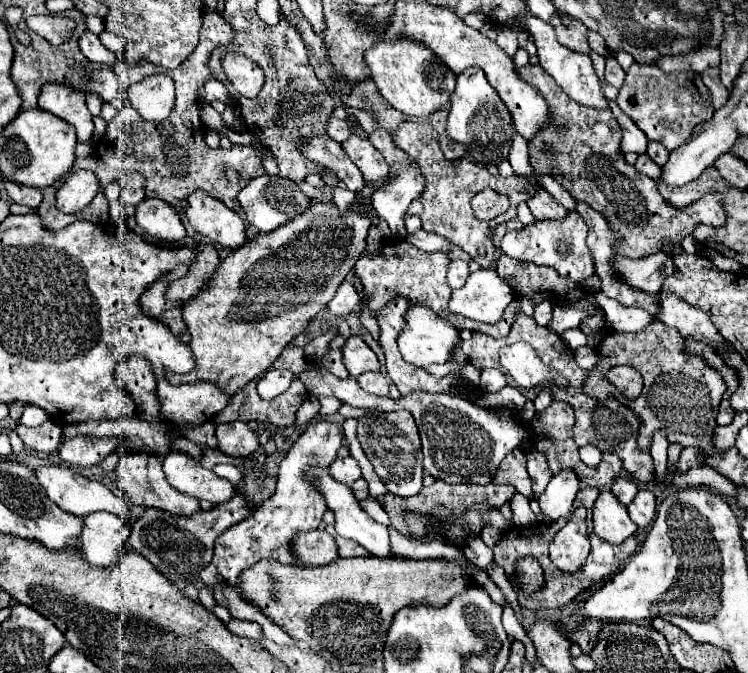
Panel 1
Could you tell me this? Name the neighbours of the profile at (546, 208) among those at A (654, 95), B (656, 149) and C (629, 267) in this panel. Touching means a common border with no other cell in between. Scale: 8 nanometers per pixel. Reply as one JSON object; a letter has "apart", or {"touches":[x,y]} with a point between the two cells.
{"A":"apart","B":"apart","C":"apart"}

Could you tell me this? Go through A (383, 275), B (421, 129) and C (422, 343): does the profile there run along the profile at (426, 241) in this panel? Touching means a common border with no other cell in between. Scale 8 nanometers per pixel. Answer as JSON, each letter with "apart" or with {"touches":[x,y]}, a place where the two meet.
{"A":{"touches":[423,250]},"B":{"touches":[439,234]},"C":"apart"}

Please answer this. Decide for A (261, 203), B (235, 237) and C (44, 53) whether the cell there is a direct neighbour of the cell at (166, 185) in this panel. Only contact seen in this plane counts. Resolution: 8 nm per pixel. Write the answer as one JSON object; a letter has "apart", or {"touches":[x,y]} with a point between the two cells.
{"A":{"touches":[245,186]},"B":{"touches":[215,198]},"C":{"touches":[118,79]}}

